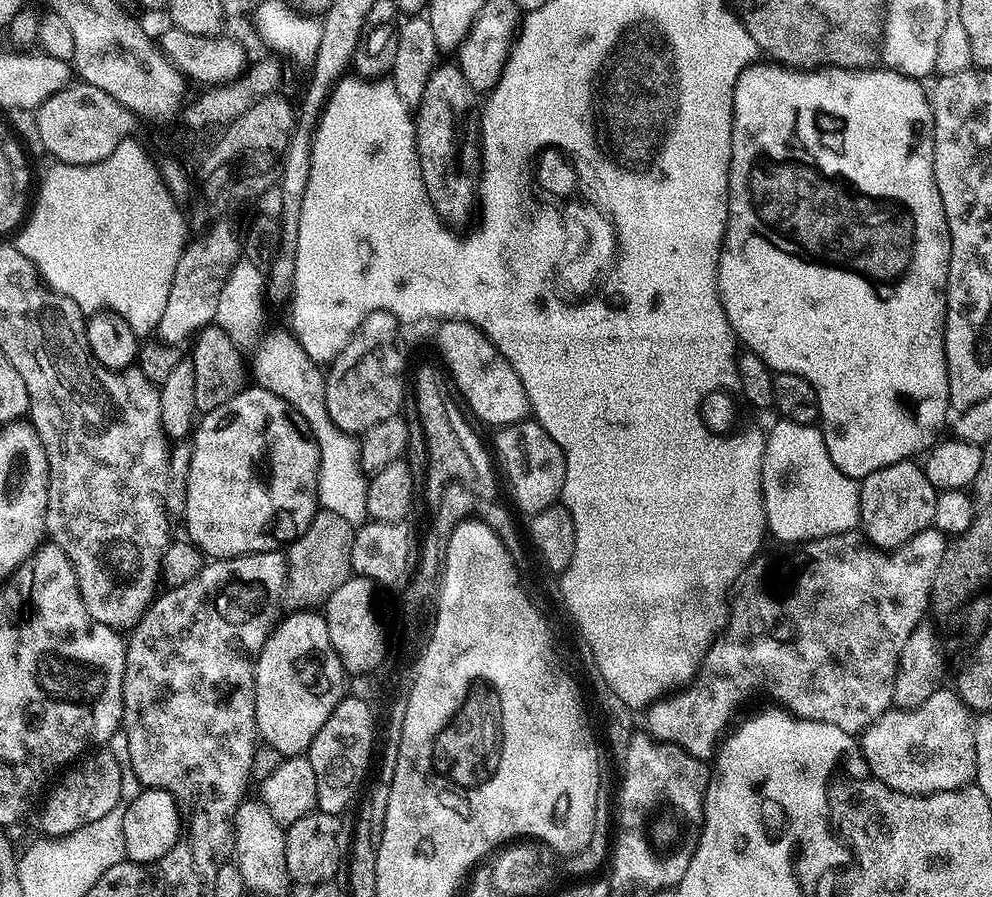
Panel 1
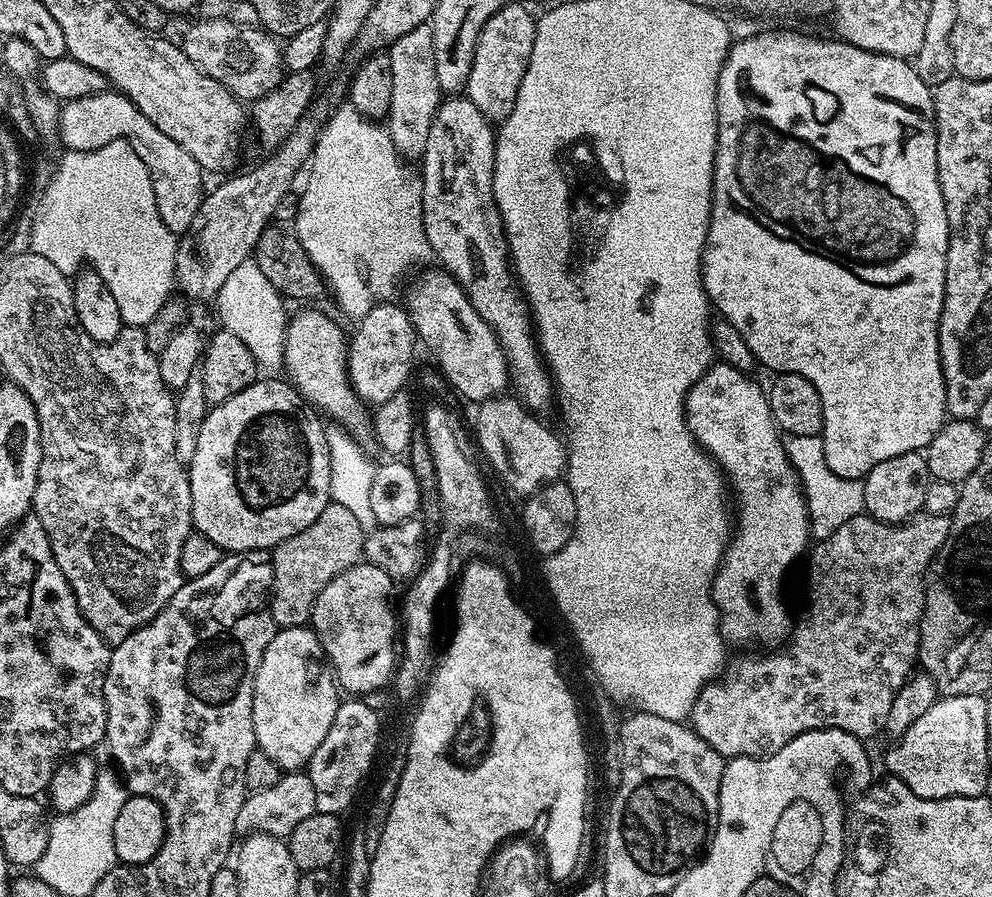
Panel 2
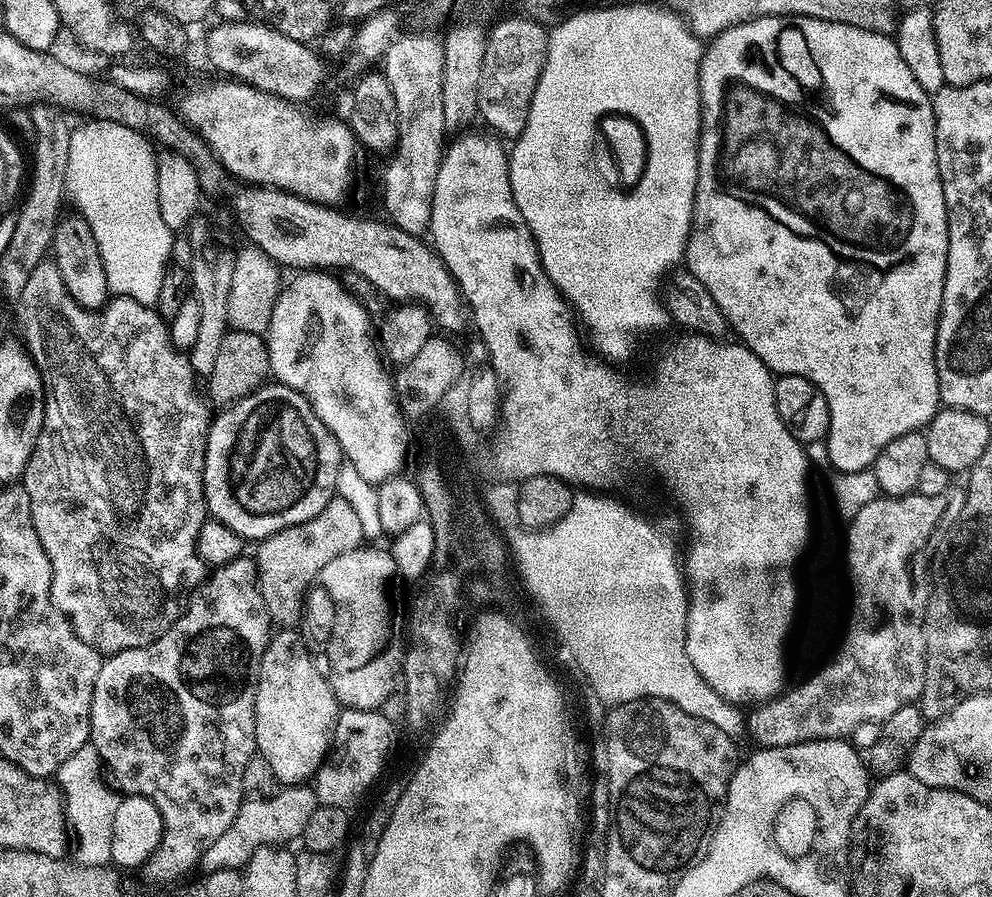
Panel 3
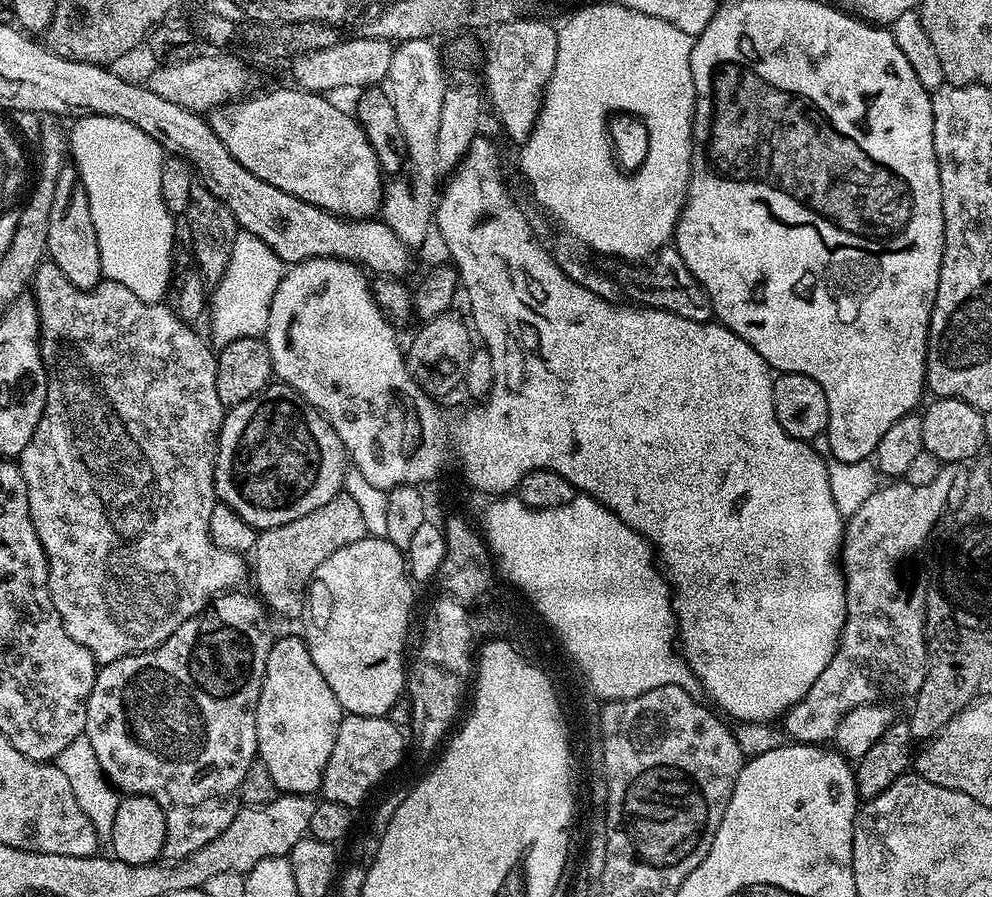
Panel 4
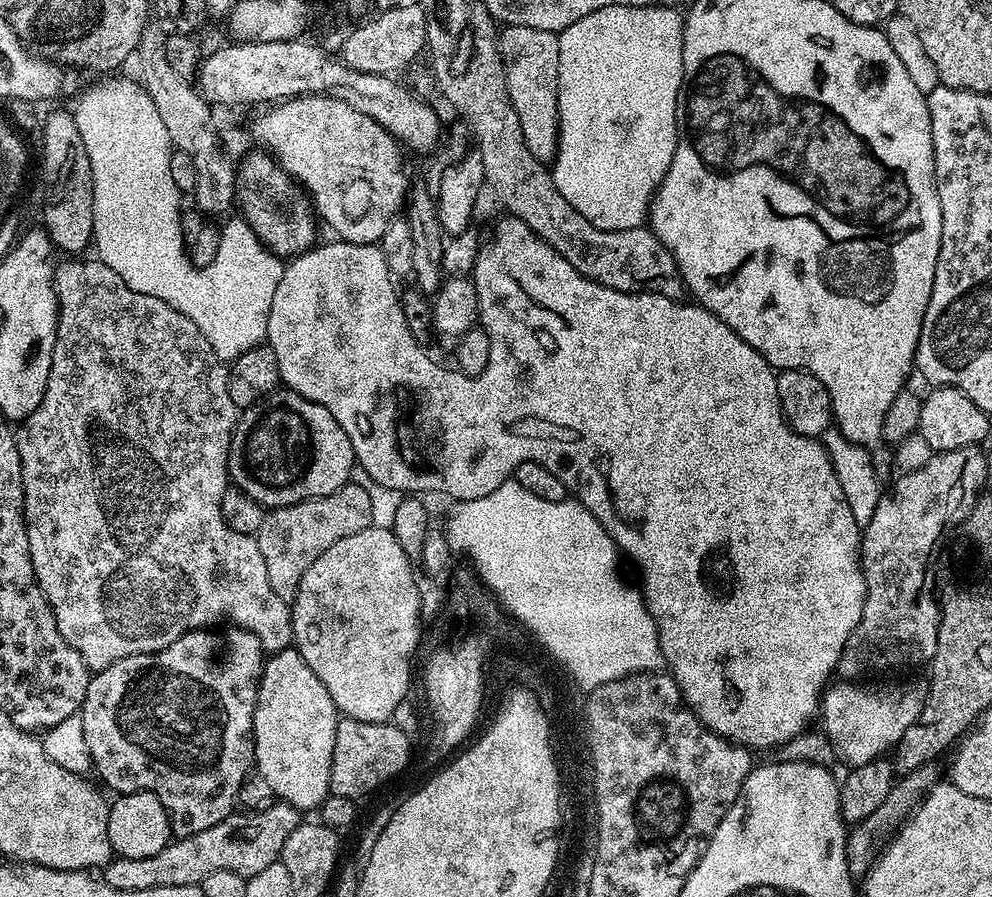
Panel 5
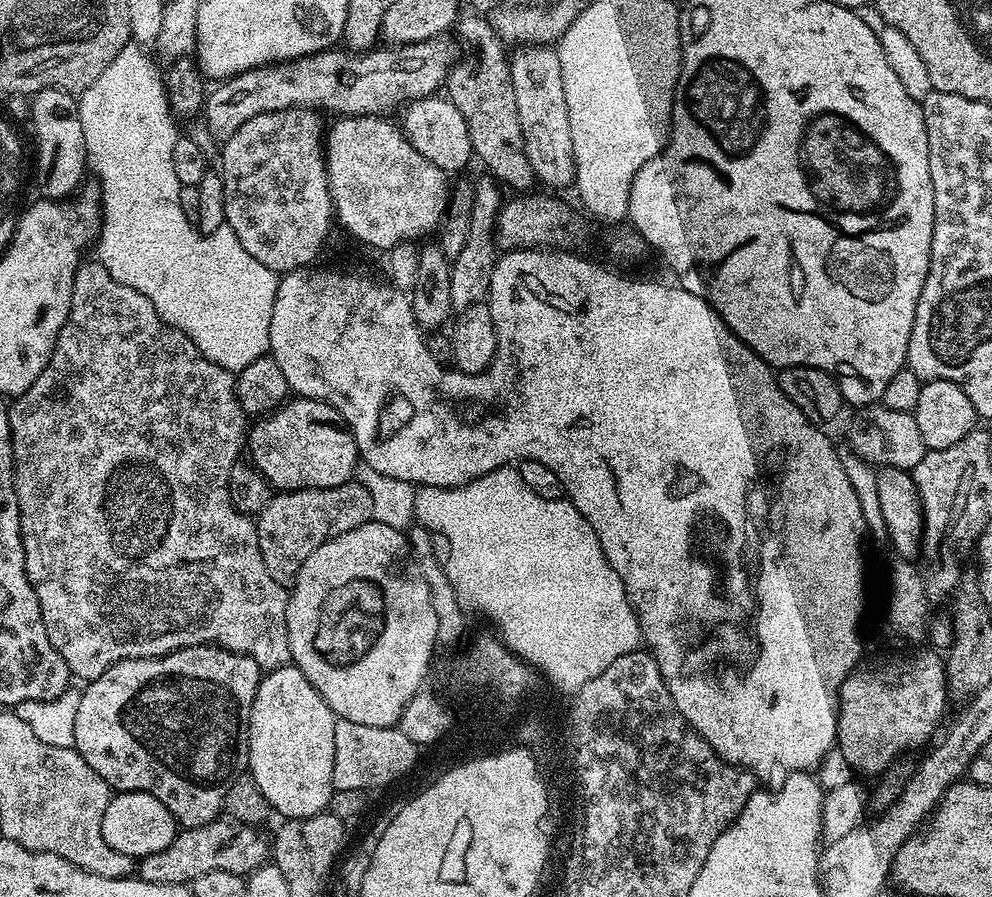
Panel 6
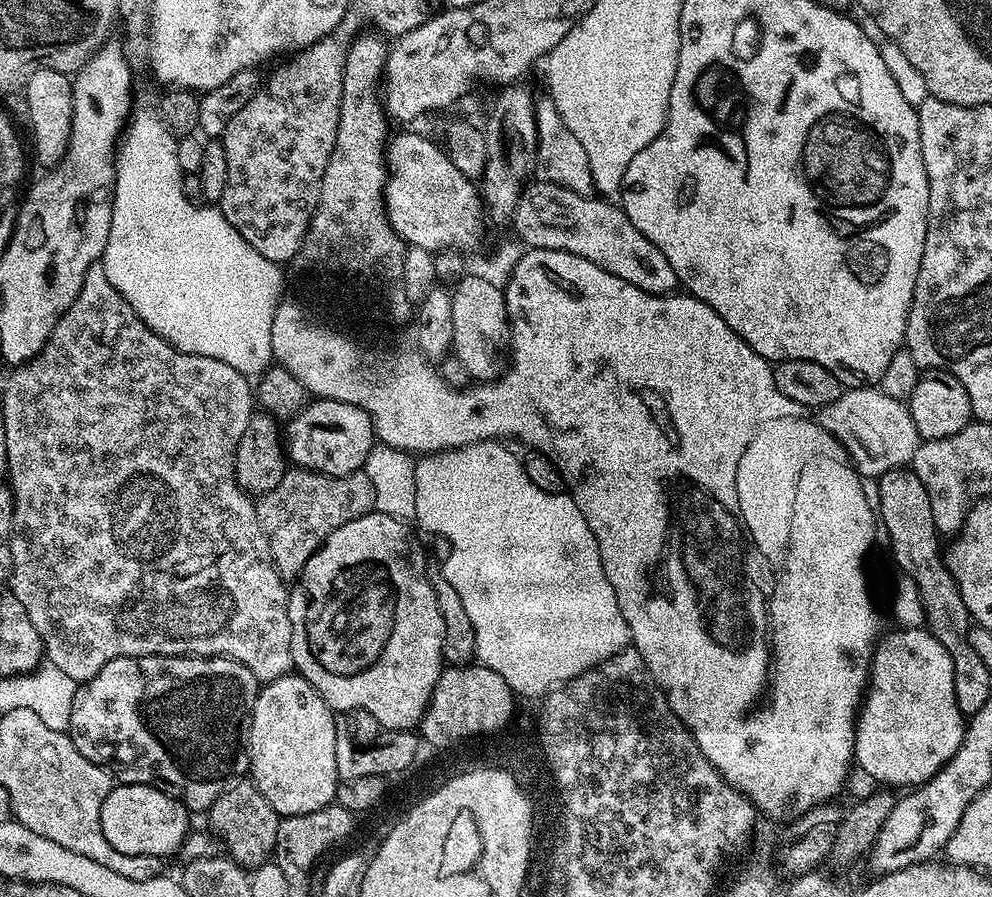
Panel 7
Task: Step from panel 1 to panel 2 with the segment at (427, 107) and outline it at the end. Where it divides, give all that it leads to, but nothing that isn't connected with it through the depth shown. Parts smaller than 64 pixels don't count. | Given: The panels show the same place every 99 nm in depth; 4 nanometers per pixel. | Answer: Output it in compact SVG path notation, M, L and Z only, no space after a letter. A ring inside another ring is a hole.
M452 94L441 99L434 114L428 142L422 157L424 163L424 181L418 184L422 198L424 229L433 253L444 259L443 271L460 283L468 296L468 301L482 314L482 318L494 330L508 360L508 375L511 387L516 387L515 395L521 404L529 410L540 410L554 400L554 385L548 371L548 365L540 354L540 345L536 339L532 314L528 311L528 301L518 287L514 275L514 265L508 251L508 238L504 234L504 223L494 198L492 179L494 178L494 158L496 157L496 132L493 121L487 120L470 102L467 95Z

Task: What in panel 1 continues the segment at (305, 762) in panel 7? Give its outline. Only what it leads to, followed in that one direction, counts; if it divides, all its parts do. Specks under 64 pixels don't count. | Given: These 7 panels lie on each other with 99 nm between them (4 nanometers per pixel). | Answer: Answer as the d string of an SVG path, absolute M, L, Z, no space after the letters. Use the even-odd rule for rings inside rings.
M296 610L285 615L268 635L256 662L259 739L284 758L305 755L310 742L314 742L314 734L326 726L326 718L345 695L346 673L330 642L323 615L316 610Z

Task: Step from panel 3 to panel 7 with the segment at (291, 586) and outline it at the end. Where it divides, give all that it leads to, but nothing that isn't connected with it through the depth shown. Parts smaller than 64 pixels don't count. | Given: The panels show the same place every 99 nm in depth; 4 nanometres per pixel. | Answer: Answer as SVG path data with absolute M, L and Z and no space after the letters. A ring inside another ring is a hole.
M293 467L285 471L282 482L274 490L255 501L255 506L277 572L285 578L296 578L331 532L373 511L376 503L374 485L362 470L345 476L327 476L309 468Z

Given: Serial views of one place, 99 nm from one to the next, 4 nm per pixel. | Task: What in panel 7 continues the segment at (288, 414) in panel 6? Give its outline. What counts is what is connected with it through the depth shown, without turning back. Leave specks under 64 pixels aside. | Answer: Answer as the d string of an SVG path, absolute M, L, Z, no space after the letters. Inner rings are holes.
M313 399L305 403L304 409L286 424L287 459L295 467L309 468L311 472L345 476L361 471L373 446L371 418L358 406L346 402Z

